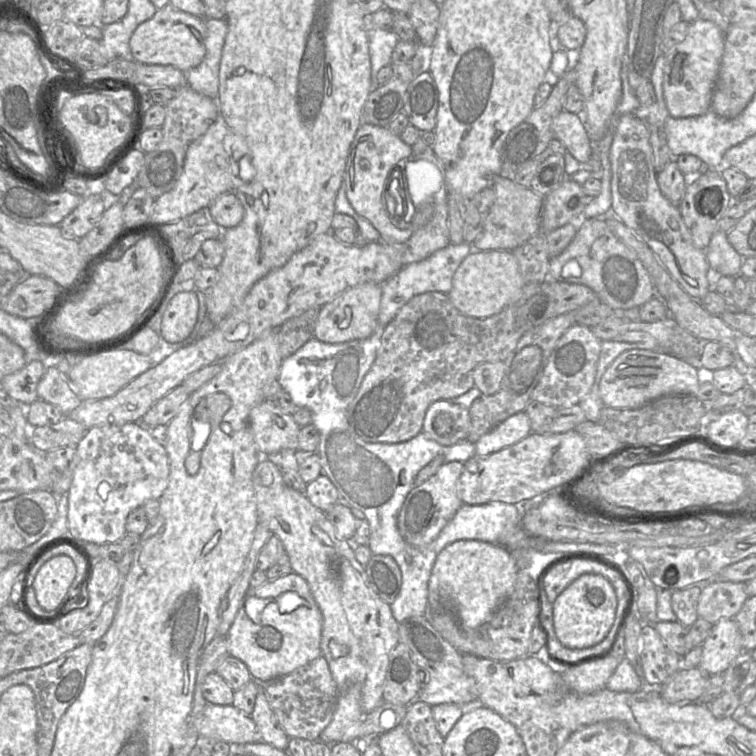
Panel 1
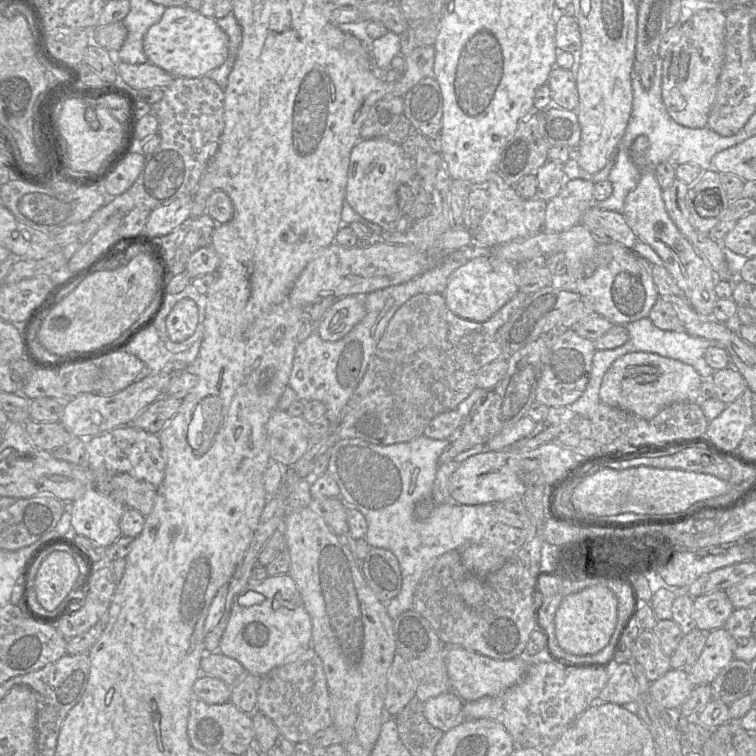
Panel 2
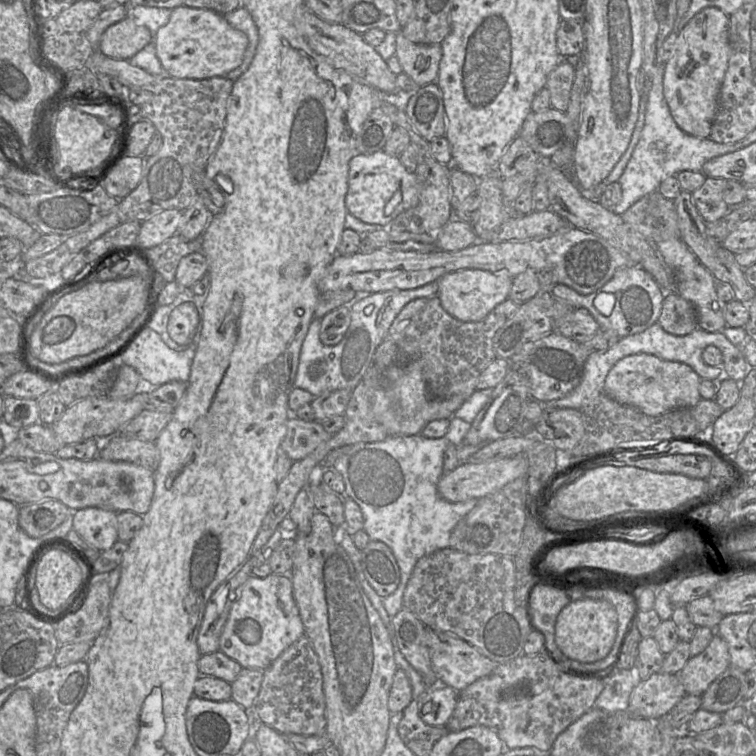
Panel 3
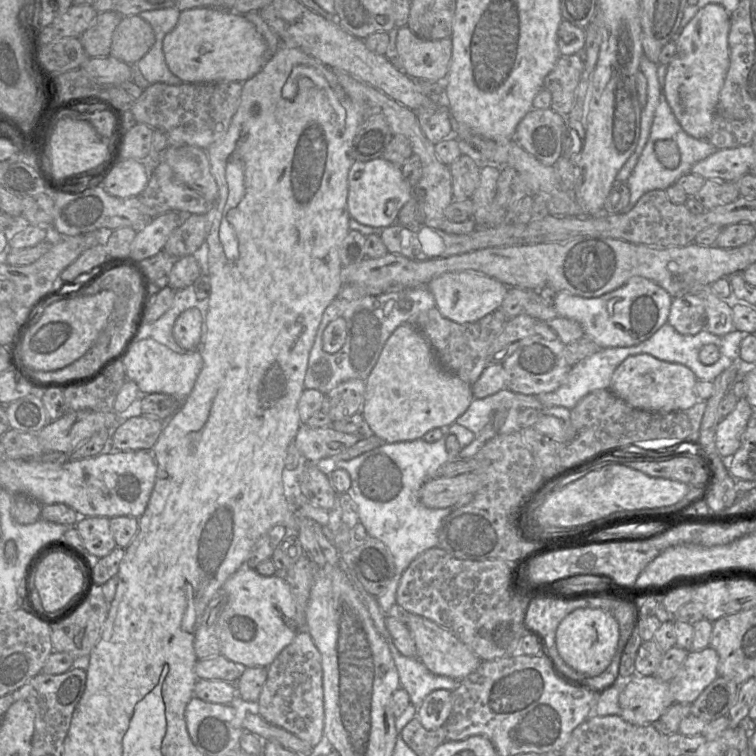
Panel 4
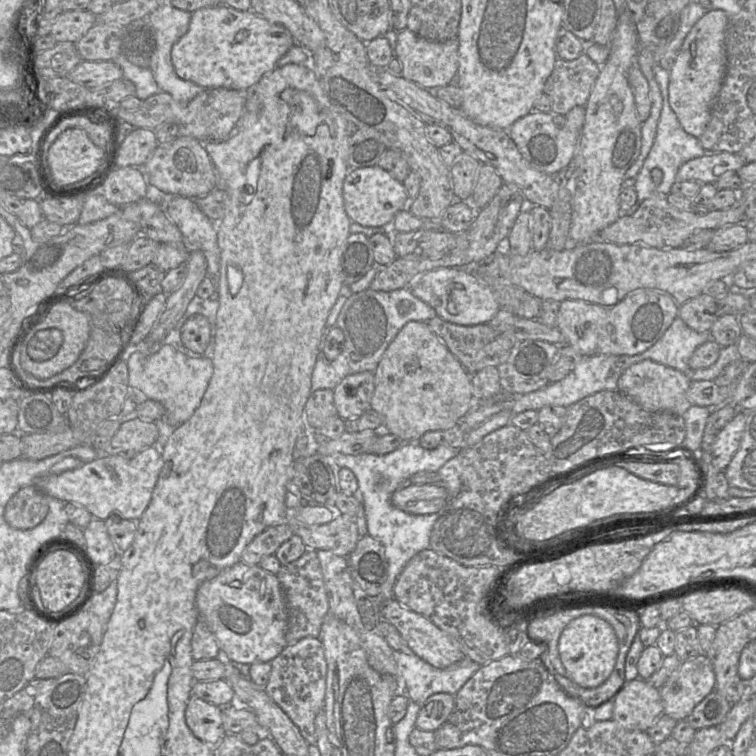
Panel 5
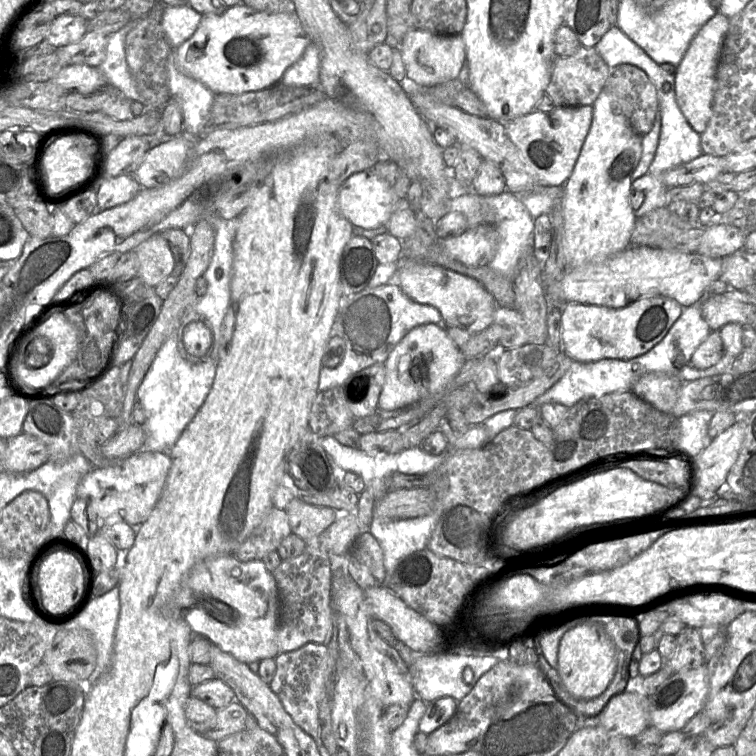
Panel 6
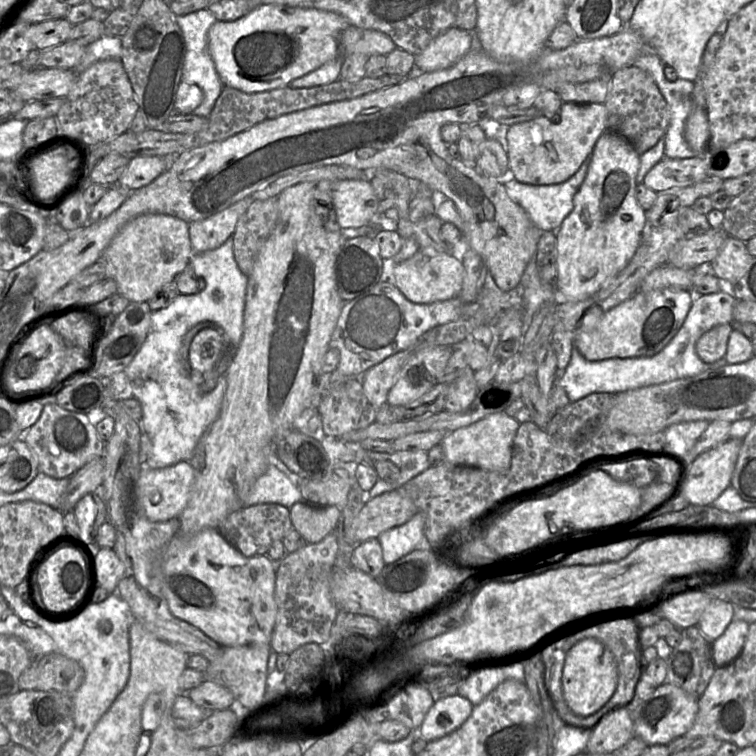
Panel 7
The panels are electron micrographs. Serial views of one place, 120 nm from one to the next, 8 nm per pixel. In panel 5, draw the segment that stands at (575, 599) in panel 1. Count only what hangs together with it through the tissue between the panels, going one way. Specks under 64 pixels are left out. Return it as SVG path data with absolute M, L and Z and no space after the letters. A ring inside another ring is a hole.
M582 615L563 629L559 642L561 674L583 688L595 688L611 675L618 654L618 640L612 626L595 615Z

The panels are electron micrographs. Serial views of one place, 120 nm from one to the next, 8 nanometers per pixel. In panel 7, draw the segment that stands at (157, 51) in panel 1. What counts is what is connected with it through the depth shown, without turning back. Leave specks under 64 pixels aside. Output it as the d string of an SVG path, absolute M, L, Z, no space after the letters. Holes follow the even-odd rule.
M258 5L234 21L217 20L208 30L208 51L224 86L257 93L288 86L292 80L319 68L338 54L340 34L348 22L339 14L314 8Z

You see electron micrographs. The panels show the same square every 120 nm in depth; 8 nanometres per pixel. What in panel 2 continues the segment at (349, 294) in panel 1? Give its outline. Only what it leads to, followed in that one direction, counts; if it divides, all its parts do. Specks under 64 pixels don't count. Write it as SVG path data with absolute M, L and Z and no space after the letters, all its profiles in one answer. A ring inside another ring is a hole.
M363 296L342 297L326 312L317 332L323 340L336 342L348 334L365 315Z

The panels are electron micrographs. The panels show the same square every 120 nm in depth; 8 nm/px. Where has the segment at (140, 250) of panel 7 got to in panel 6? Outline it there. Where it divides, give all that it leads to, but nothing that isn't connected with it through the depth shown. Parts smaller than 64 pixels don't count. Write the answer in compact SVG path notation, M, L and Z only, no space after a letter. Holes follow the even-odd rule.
M156 233L134 248L139 260L137 276L147 285L156 287L172 274L174 257L167 240Z

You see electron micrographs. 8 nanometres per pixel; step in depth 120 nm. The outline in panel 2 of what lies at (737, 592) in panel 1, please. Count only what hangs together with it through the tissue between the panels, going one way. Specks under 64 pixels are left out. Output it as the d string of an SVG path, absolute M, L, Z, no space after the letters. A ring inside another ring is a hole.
M714 591L694 599L693 619L702 632L724 627L734 607L725 591Z

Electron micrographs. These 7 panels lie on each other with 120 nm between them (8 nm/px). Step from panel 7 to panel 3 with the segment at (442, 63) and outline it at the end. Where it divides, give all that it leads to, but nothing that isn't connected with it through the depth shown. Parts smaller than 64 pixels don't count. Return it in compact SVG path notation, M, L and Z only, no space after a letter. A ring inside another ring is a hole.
M397 33L396 55L409 75L420 87L436 82L439 65L443 55L441 44L419 45Z

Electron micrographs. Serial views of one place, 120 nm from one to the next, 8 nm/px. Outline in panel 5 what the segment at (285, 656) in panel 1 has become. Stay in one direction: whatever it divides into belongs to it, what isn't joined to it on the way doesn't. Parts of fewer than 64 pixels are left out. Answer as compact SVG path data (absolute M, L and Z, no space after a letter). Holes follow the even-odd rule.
M239 561L215 578L203 582L197 589L196 605L200 618L209 625L217 639L220 654L234 663L271 662L288 645L288 608L284 591L277 576L262 569L260 565Z

